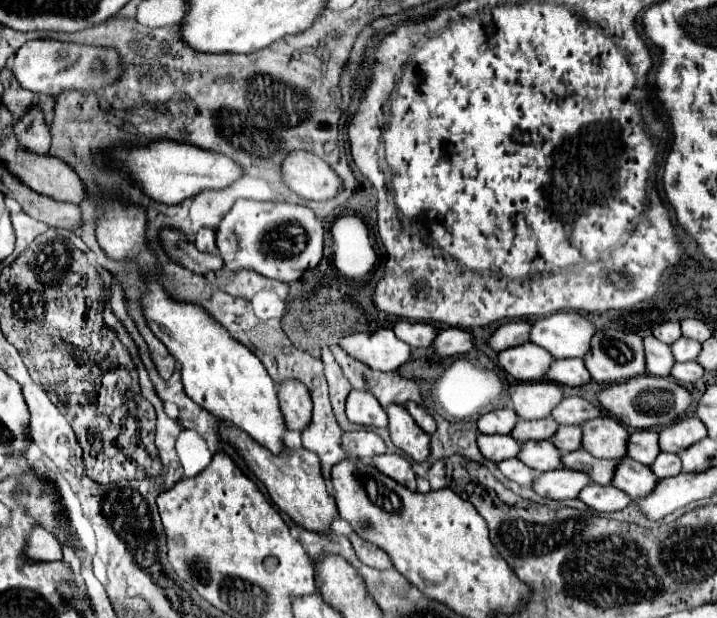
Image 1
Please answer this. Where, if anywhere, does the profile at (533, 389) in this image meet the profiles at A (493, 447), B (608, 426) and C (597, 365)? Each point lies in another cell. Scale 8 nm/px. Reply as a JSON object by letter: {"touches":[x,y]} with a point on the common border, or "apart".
{"A":"apart","B":"apart","C":"apart"}

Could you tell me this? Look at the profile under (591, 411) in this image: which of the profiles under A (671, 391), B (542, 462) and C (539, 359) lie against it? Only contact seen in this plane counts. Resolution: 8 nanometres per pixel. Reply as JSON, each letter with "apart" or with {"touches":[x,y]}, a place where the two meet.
{"A":{"touches":[601,408]},"B":"apart","C":"apart"}

